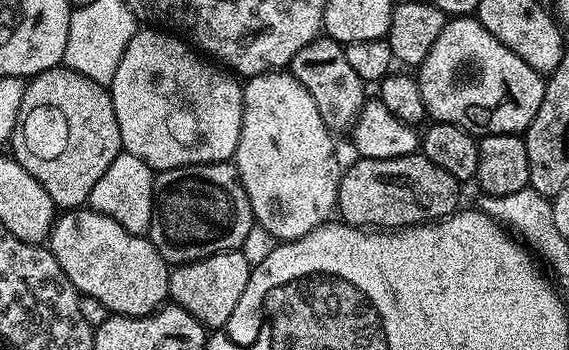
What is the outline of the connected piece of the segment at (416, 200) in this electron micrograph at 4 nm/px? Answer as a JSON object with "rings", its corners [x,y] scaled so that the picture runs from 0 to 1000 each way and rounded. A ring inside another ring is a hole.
{"rings":[[[733,431],[721,443],[707,443],[692,454],[650,454],[633,449],[619,474],[606,480],[598,500],[598,531],[592,546],[589,594],[596,629],[606,643],[652,649],[661,660],[710,654],[715,643],[742,643],[747,631],[773,631],[810,594],[810,520],[791,500],[791,489],[777,489],[770,466],[756,466],[743,437]]]}

